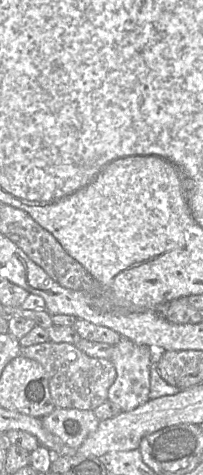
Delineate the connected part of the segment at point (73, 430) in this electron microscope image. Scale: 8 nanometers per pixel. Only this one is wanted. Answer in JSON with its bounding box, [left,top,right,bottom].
[41,407,100,449]

